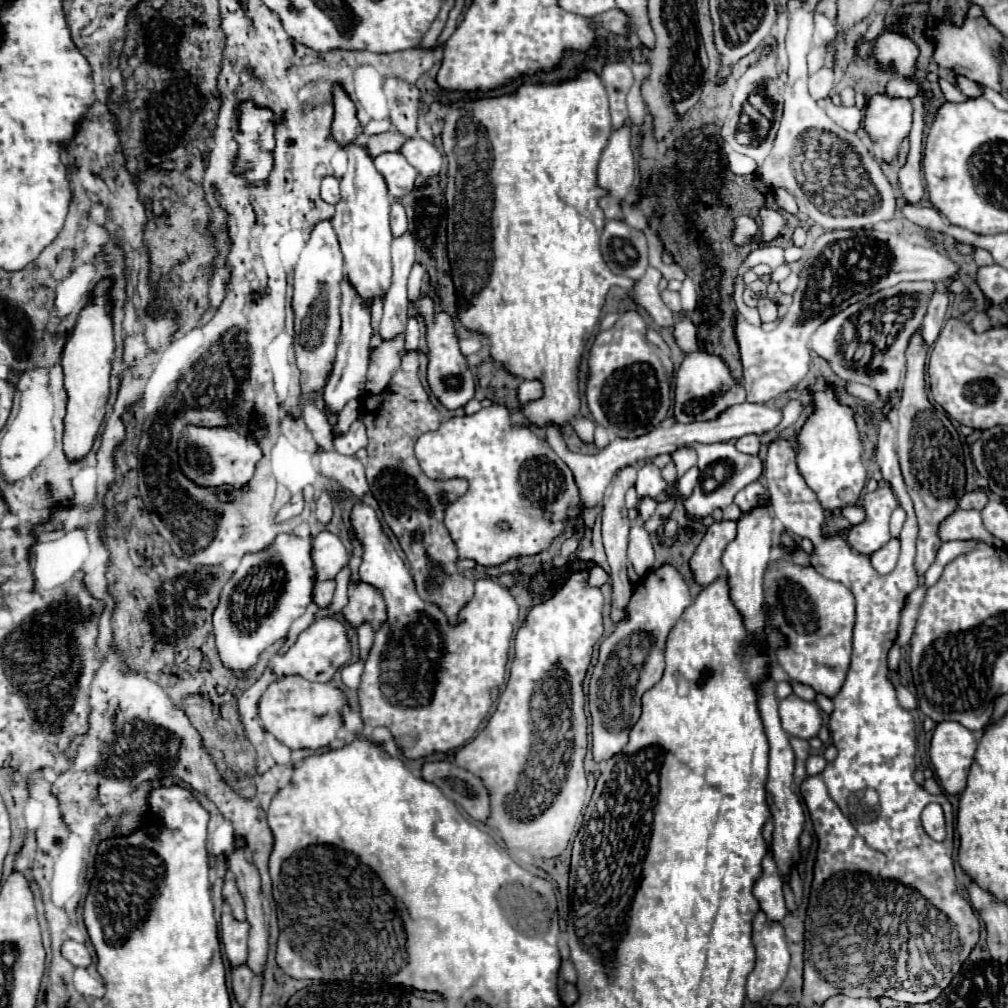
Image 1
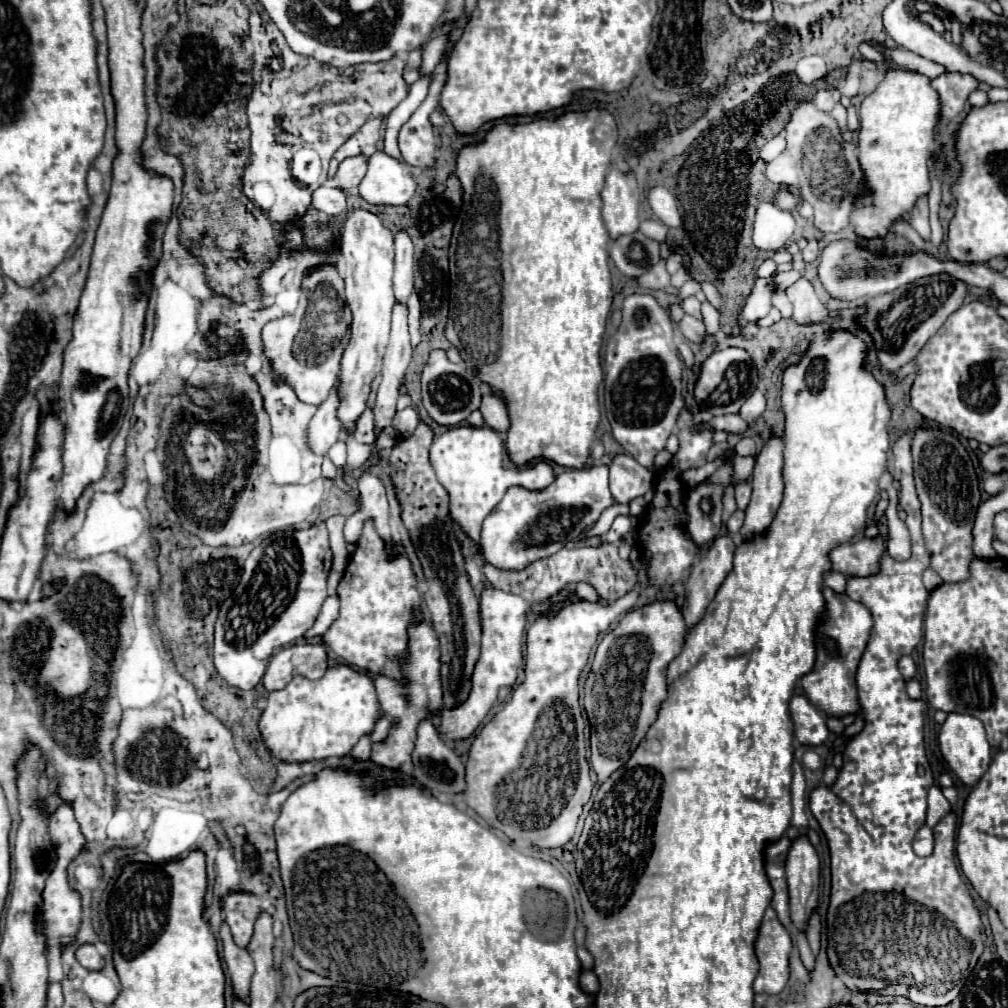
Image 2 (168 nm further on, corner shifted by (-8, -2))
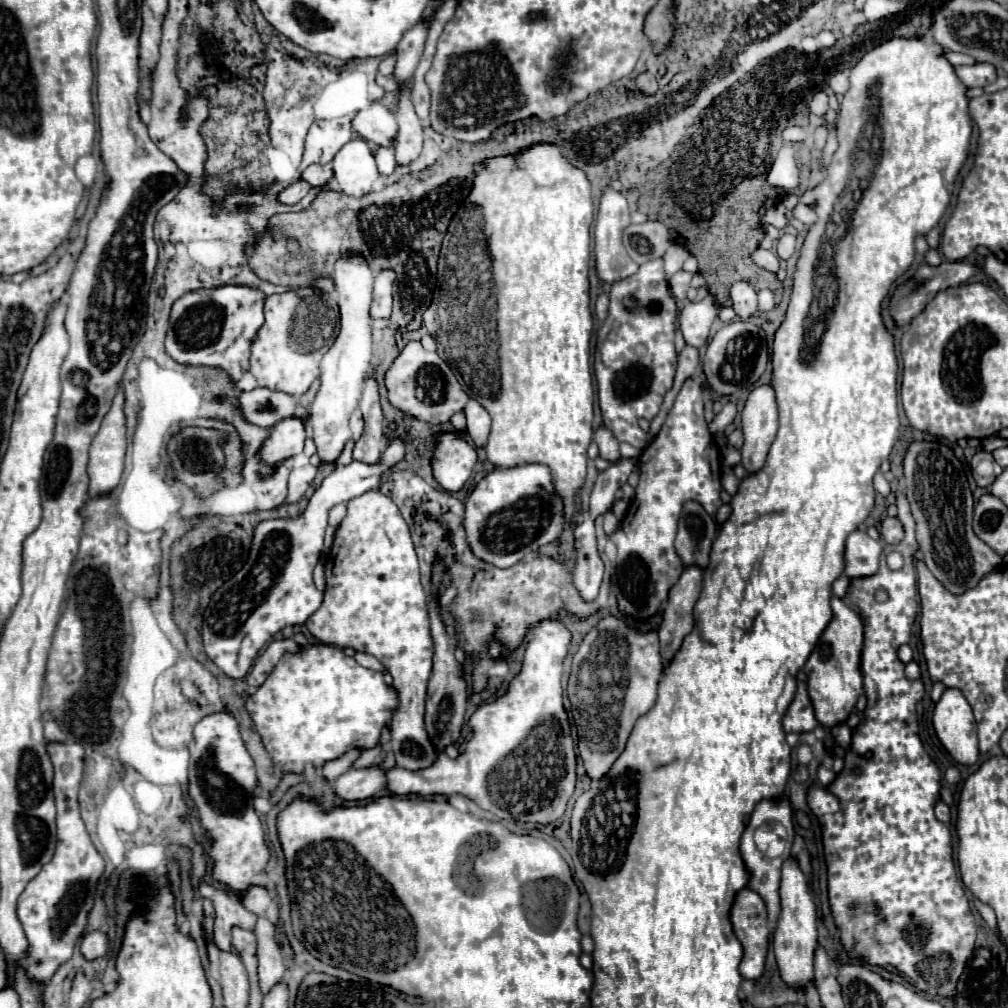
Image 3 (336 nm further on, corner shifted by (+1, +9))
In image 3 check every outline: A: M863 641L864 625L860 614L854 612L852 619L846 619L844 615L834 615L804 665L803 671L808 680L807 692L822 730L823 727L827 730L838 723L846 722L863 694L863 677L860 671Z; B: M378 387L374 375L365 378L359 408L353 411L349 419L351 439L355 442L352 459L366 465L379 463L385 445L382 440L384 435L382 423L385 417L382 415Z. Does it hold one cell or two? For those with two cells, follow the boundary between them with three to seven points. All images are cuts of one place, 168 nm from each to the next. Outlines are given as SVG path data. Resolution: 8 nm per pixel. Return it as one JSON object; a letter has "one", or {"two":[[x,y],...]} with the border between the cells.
{"A":"one","B":{"two":[[359,408],[362,417],[362,432],[355,442]]}}

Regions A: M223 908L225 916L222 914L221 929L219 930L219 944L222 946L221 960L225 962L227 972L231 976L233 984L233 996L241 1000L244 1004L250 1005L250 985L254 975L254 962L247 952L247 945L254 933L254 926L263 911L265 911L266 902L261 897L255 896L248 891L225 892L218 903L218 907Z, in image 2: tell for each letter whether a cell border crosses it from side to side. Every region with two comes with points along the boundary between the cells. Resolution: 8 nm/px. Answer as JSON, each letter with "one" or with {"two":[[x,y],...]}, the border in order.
{"A":{"two":[[222,920],[228,925],[232,939],[245,949]]}}

